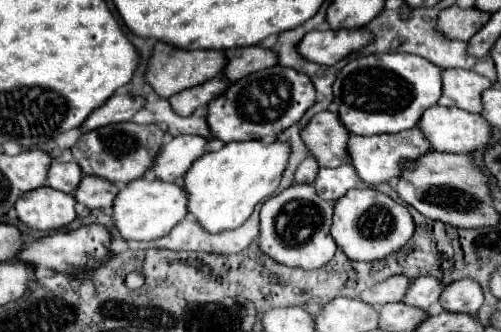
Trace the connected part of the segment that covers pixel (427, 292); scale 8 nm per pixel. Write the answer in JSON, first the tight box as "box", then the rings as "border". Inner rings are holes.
{"box":[404,276,444,310],"border":[[[420,276],[408,288],[404,302],[410,306],[418,306],[422,310],[428,310],[432,302],[438,302],[438,296],[442,294],[442,290],[444,290],[444,284],[438,278]]]}

